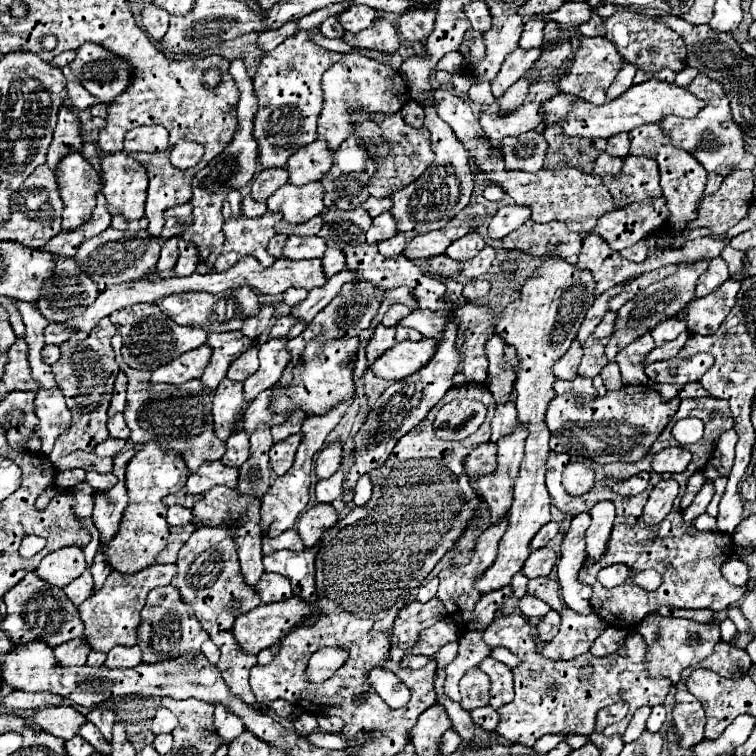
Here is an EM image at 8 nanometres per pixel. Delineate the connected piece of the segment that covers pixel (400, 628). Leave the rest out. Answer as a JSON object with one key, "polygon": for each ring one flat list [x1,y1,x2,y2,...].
{"polygon":[[431,598,425,604,415,600,399,610,395,624,393,624,391,642,397,646,410,648,417,642,421,630,433,626,435,622,443,620,445,616,447,616,447,610,441,600]]}

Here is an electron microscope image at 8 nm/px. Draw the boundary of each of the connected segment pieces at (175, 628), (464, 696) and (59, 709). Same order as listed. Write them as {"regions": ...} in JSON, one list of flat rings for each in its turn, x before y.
{"regions":[[[167,584,149,592,147,604,141,612,137,638,139,638,137,646,143,652,143,662,161,662,161,660,177,658,185,652,199,652,201,644,209,638,209,634,201,628,199,620,193,616,191,604,185,604,179,590]],[[471,668,461,678,461,706,463,710,471,712,483,704,489,704,489,678,479,668]],[[51,706,41,708,33,714,33,722,47,734,69,740,77,734,79,726,85,722,85,716,71,706]]]}

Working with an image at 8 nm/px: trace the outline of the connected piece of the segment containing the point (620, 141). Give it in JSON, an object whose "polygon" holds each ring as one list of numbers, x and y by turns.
{"polygon":[[621,132,619,136,611,136,611,140,607,140,607,154,611,156,619,156,625,158,629,154,629,138,625,132]]}

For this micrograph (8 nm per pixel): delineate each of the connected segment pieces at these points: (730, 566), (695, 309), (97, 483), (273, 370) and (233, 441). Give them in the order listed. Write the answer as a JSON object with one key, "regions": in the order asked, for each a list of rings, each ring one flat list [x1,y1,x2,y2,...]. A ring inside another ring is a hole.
{"regions":[[[731,558,727,560,723,566,721,566,721,572,723,572,723,578,733,584,733,586,745,586,749,584,749,566,743,562,743,560,737,560,737,558]],[[729,278,713,294,691,300,691,304,687,304,687,308,683,308,681,312,683,316,687,316,689,332,714,334,729,314,729,310,733,308,739,284,739,280]],[[87,472,85,482,93,488,93,490,107,490,113,488,117,484,117,478,109,472,109,474,99,474,99,472]],[[287,336,271,338,259,346,259,368,253,372,243,384,245,384,245,398,249,402,255,400,255,396,267,388,271,388,283,374,285,366,291,360,291,352,287,352]],[[239,430,229,436,227,452,221,458,221,462,225,466,241,466,247,460,247,456,249,456,249,436,245,434,245,430]]]}

